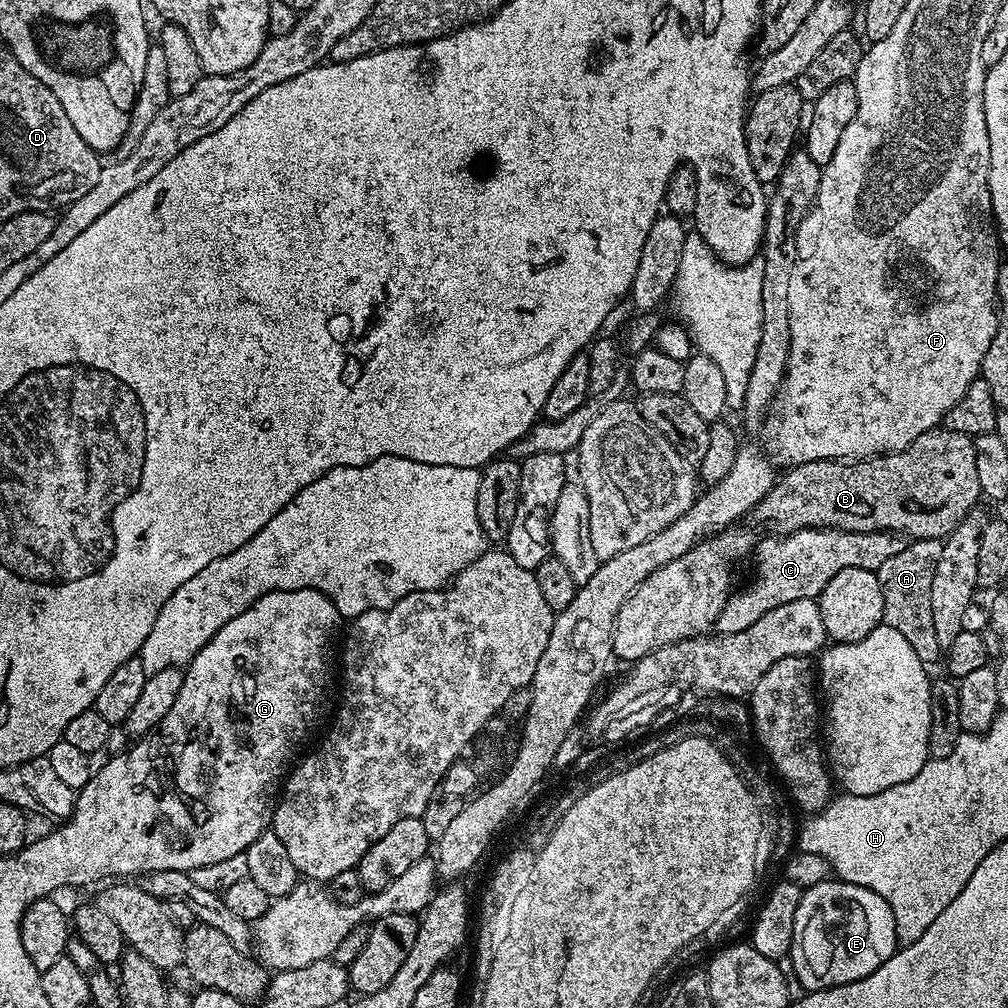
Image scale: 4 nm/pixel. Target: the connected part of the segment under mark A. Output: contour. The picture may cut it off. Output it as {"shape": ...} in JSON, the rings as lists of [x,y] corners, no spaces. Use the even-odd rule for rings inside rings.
{"shape":[[[912,540],[905,543],[899,554],[894,554],[875,572],[882,586],[882,606],[884,623],[888,624],[906,642],[924,665],[931,665],[931,660],[941,659],[942,650],[938,638],[934,638],[934,617],[930,615],[930,582],[934,582],[934,570],[942,558],[942,543],[938,540]]]}

